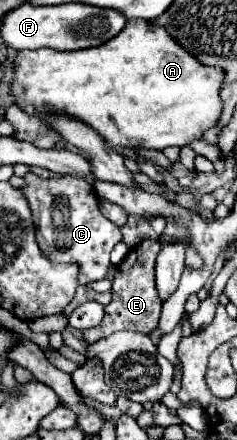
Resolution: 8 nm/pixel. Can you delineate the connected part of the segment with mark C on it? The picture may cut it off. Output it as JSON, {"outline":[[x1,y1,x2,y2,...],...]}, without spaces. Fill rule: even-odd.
{"outline":[[33,173,25,175,27,185,21,189,31,205,35,227,37,227,37,243,41,251,57,263,75,263,79,265,79,283,89,285,91,281,99,281,107,277,111,267,109,253,121,241,121,231,115,223,99,211,99,199,93,187,81,177,51,177,41,179]]}

